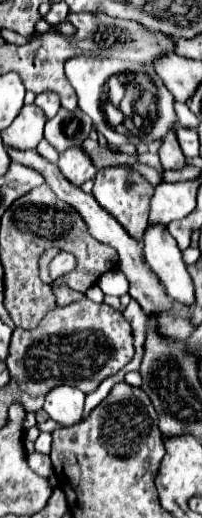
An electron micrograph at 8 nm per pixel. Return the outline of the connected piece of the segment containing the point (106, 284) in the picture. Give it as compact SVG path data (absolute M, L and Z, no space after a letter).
M113 268L111 271L107 271L101 279L97 282L97 285L101 287L101 291L105 295L125 295L129 291L129 281L127 277L123 275L123 271L118 268Z

